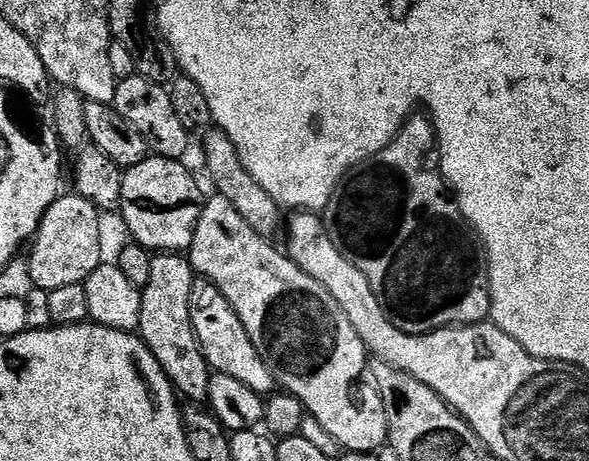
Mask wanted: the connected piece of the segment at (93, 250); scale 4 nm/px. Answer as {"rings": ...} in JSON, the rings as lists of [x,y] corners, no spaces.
{"rings":[[[59,195],[50,204],[32,238],[34,250],[30,253],[30,281],[41,291],[56,287],[83,284],[92,271],[102,264],[98,218],[100,210],[88,199],[77,195]]]}

